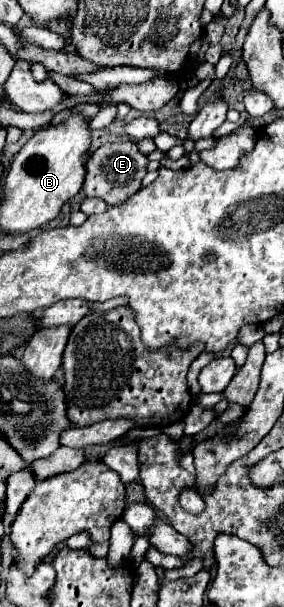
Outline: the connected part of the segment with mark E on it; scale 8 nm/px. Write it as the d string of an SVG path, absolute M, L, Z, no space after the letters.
M116 142L116 144L104 144L98 148L88 164L86 164L86 184L84 192L86 196L100 196L108 206L124 204L132 194L136 194L142 188L142 178L146 176L148 158L138 150L134 142Z

